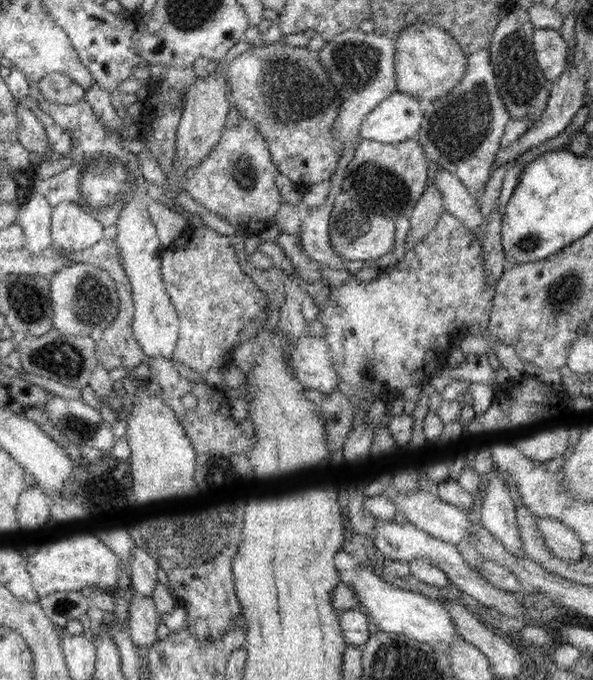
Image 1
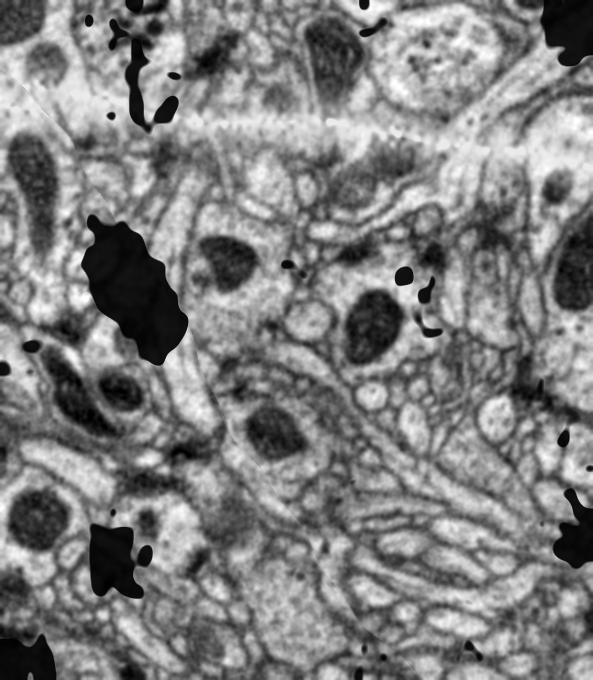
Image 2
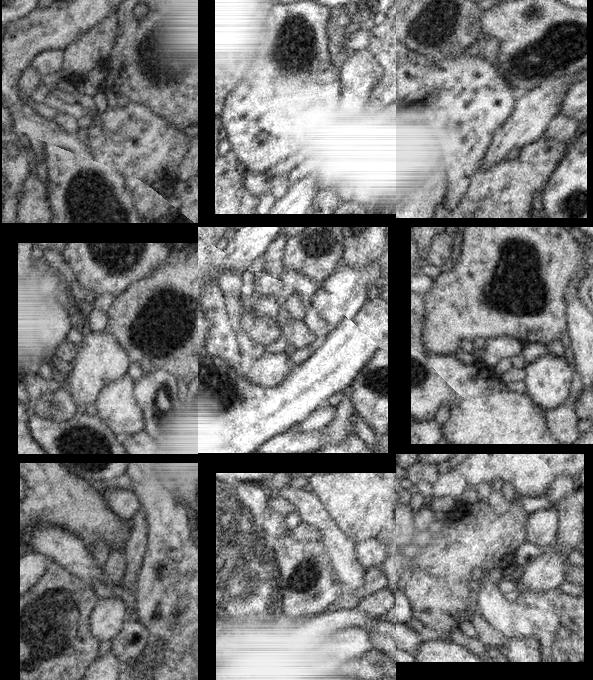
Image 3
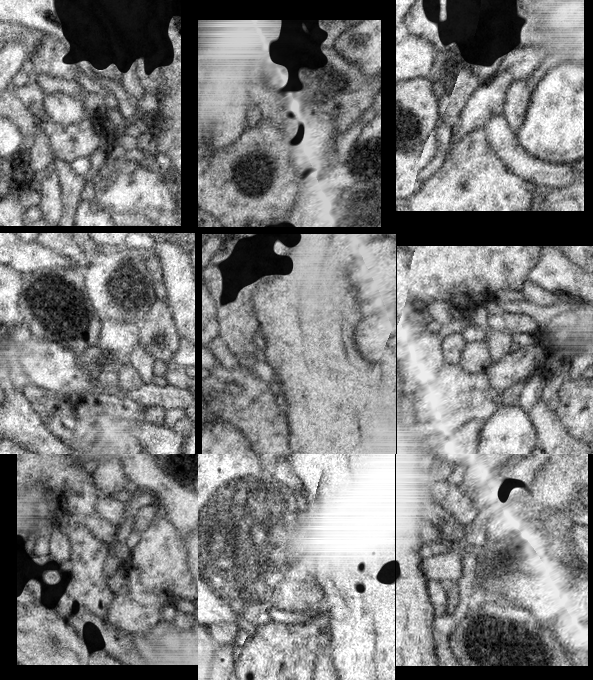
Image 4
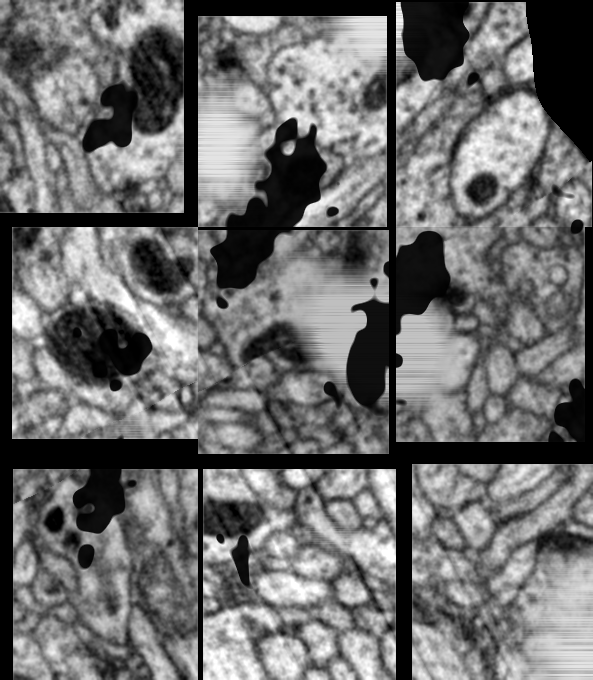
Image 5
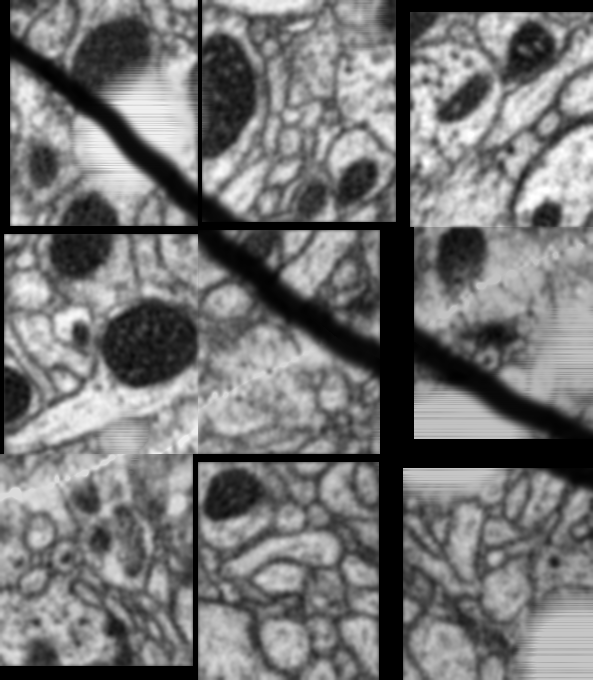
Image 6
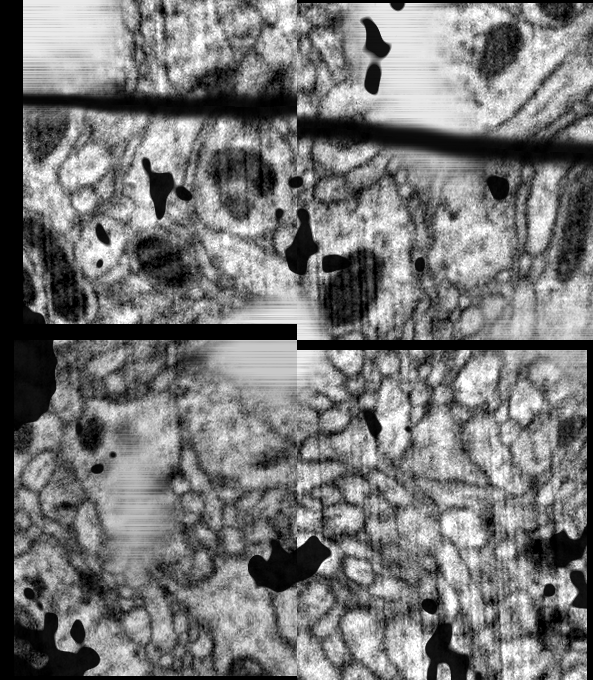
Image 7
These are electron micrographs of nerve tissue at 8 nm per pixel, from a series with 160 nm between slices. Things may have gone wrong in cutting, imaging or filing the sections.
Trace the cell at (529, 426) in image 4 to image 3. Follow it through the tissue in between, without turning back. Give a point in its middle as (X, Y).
(549, 381)

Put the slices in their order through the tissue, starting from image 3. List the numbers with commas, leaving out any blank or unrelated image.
3, 6, 5, 7, 2, 1, 4

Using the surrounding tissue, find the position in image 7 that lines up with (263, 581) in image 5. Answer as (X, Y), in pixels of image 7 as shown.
(275, 522)

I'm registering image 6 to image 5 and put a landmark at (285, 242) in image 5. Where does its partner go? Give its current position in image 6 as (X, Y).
(308, 276)

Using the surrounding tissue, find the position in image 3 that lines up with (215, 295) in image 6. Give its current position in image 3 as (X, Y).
(281, 358)

